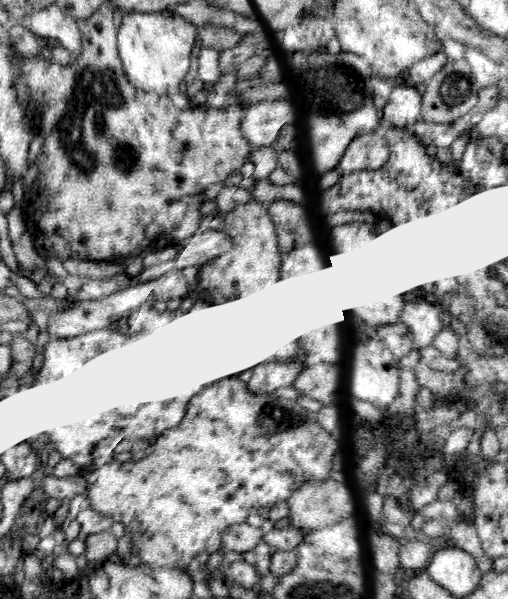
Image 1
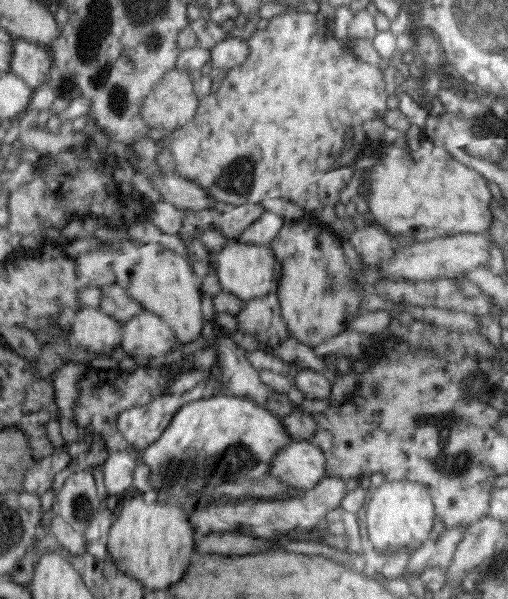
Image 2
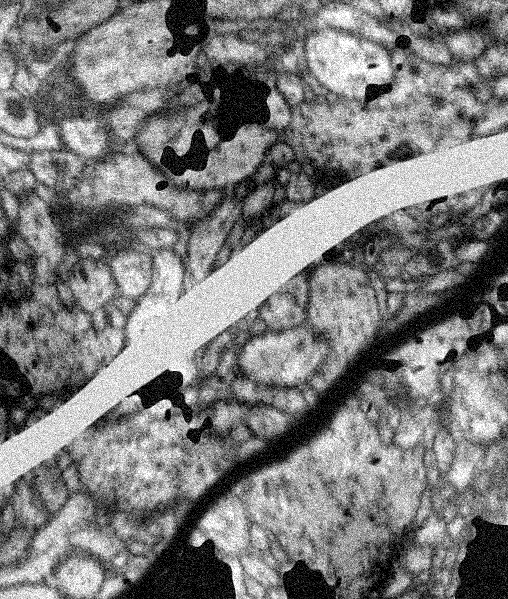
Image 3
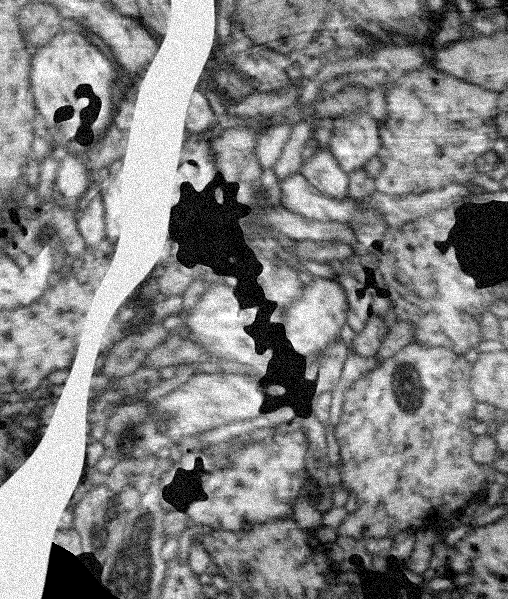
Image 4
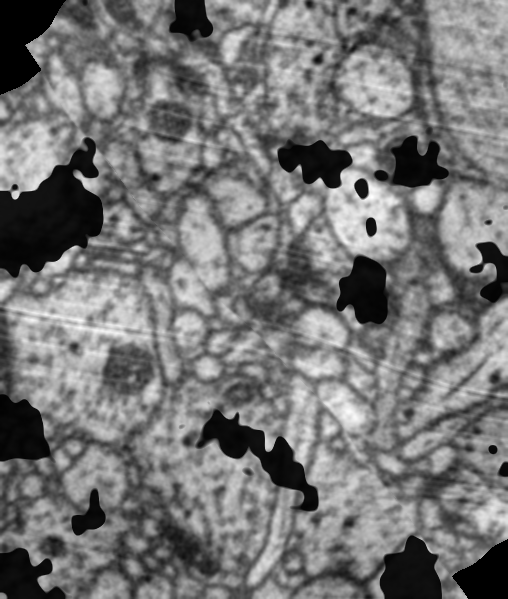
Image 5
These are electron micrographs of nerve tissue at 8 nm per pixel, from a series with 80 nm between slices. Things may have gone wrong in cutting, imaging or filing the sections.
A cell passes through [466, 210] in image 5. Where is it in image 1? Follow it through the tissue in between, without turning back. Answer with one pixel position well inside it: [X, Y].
[374, 20]

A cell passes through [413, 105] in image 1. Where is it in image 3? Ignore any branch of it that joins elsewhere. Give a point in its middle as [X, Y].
[82, 136]

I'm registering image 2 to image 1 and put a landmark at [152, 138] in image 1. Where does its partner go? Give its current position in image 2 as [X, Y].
[393, 444]

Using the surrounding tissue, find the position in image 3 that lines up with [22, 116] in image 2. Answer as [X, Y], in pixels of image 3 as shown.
[90, 558]

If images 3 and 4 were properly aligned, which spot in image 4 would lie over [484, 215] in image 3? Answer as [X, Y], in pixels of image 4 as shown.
[36, 405]

